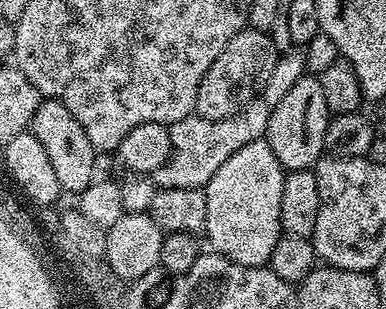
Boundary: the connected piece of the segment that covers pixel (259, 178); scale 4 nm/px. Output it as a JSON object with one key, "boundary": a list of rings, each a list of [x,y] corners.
{"boundary":[[[265,139],[245,143],[241,151],[229,155],[221,167],[209,179],[205,186],[207,194],[207,228],[205,230],[205,241],[207,241],[214,252],[229,258],[238,265],[266,266],[273,255],[273,247],[277,247],[277,239],[280,235],[279,220],[281,219],[281,187],[285,170],[280,165],[277,155],[269,147]]]}

